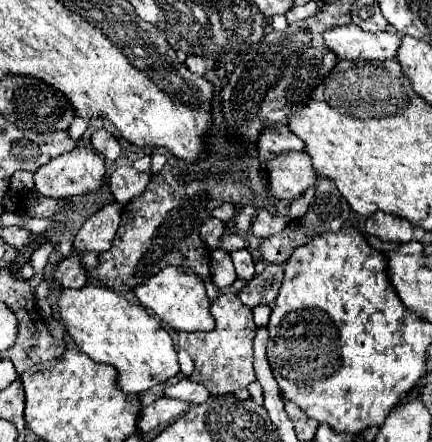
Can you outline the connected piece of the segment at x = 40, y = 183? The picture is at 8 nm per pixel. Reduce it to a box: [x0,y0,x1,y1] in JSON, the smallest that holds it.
[34,147,106,199]

